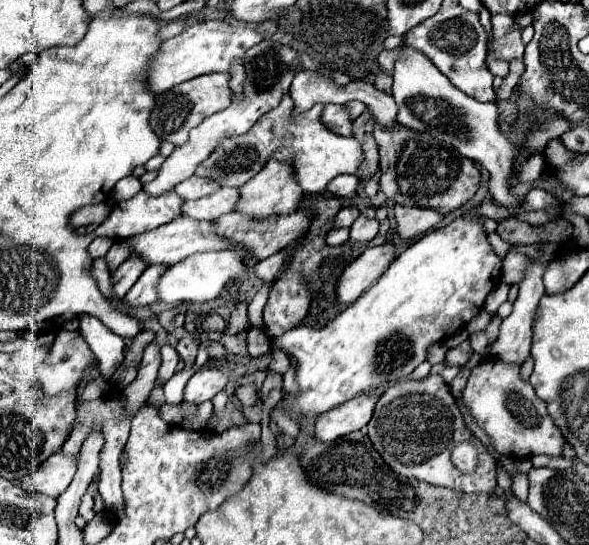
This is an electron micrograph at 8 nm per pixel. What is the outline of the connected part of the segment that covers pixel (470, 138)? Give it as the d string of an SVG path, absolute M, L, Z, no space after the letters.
M403 46L399 58L393 64L393 88L391 94L397 102L397 122L413 128L417 132L427 132L433 138L439 138L441 142L457 148L463 156L471 158L473 162L487 168L491 174L489 190L497 204L505 206L509 212L519 214L523 212L521 200L517 200L509 190L509 178L511 168L517 156L517 148L501 134L499 122L497 122L497 106L495 102L479 102L465 92L459 92L447 76L443 76L427 56L423 56L419 50L411 46Z

